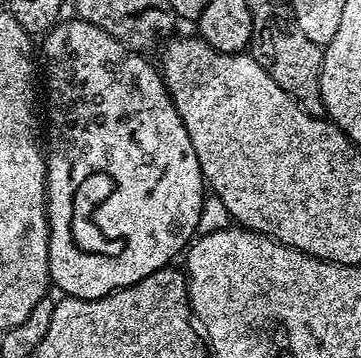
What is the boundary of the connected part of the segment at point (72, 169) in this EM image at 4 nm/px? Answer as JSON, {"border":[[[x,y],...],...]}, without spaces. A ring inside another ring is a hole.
{"border":[[[80,19],[73,21],[60,20],[58,24],[47,30],[43,41],[43,57],[41,53],[41,69],[47,72],[47,141],[45,137],[45,160],[47,163],[47,226],[49,227],[49,271],[51,272],[51,285],[60,289],[60,294],[68,297],[80,297],[86,301],[92,301],[98,297],[104,297],[106,293],[114,293],[116,289],[127,289],[136,285],[141,279],[153,275],[153,271],[168,268],[175,256],[182,254],[192,244],[193,238],[200,232],[199,220],[203,217],[203,193],[205,194],[205,182],[203,172],[197,163],[197,151],[193,151],[193,143],[189,143],[189,131],[185,131],[185,123],[173,103],[173,99],[167,93],[167,85],[163,81],[160,70],[154,64],[146,61],[144,54],[139,51],[132,51],[111,35],[93,23]]]}

